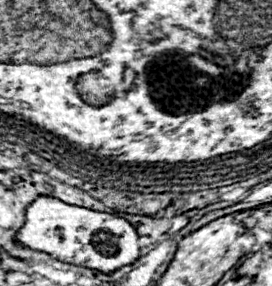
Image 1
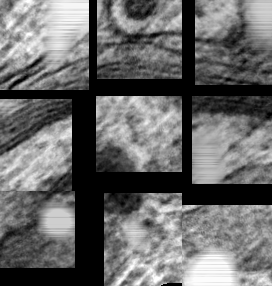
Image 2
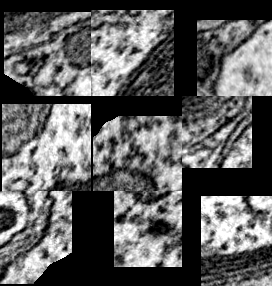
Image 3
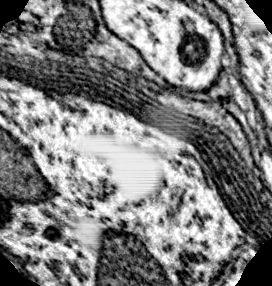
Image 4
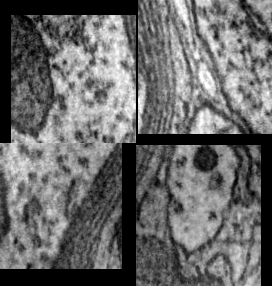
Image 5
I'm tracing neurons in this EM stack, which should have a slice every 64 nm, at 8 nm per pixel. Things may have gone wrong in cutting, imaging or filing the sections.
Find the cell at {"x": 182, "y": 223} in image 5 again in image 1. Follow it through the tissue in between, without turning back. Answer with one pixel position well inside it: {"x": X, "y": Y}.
{"x": 94, "y": 239}

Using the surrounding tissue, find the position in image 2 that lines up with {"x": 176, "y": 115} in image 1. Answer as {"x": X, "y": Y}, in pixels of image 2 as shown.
{"x": 107, "y": 141}

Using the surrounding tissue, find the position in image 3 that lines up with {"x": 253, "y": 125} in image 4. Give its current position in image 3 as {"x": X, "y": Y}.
{"x": 241, "y": 124}

